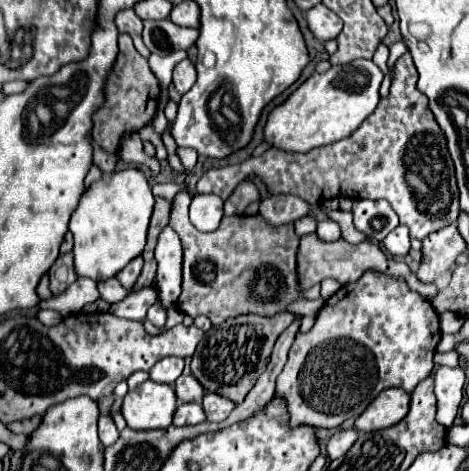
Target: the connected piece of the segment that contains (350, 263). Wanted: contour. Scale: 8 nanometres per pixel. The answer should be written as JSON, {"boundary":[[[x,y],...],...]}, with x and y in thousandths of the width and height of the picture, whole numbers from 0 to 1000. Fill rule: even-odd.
{"boundary":[[[672,495],[667,499],[650,499],[642,503],[642,520],[638,520],[638,533],[633,533],[633,588],[638,588],[638,618],[650,618],[676,601],[684,601],[689,592],[697,588],[710,588],[719,592],[727,605],[736,601],[753,601],[761,597],[783,571],[804,571],[812,580],[825,580],[825,584],[838,584],[838,588],[859,588],[872,609],[889,622],[898,622],[902,631],[919,635],[928,631],[928,622],[936,622],[936,614],[928,609],[928,601],[902,601],[889,592],[889,584],[872,571],[868,558],[859,554],[842,554],[842,550],[829,550],[812,529],[808,520],[800,516],[761,516],[761,520],[748,520],[740,516],[736,507],[719,507],[710,516],[697,516],[689,507],[680,507]]]}

